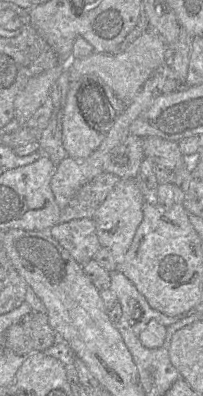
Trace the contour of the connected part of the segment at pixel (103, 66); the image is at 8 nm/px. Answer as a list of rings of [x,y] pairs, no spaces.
[[[152,29],[142,33],[125,50],[119,53],[93,51],[82,58],[71,58],[67,64],[69,81],[85,75],[96,75],[106,83],[123,105],[129,104],[146,80],[168,59],[168,47],[164,40]]]

